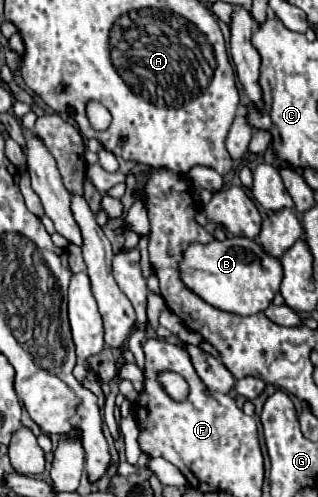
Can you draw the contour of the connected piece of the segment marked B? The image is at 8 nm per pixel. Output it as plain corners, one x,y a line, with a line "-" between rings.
231,237
225,241
213,241
209,245
189,245
179,265
183,283
195,291
209,305
237,313
237,315
255,315
267,305
279,291
283,279
281,261
269,255
261,243
249,237

